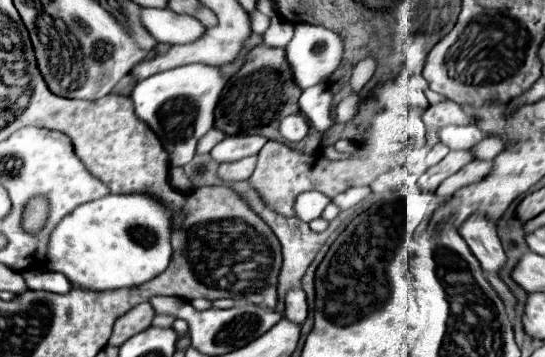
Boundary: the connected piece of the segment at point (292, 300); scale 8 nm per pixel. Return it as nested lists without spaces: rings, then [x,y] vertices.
[[[301,286],[291,288],[285,296],[285,316],[295,322],[295,324],[303,324],[307,318],[307,296],[303,292]]]

